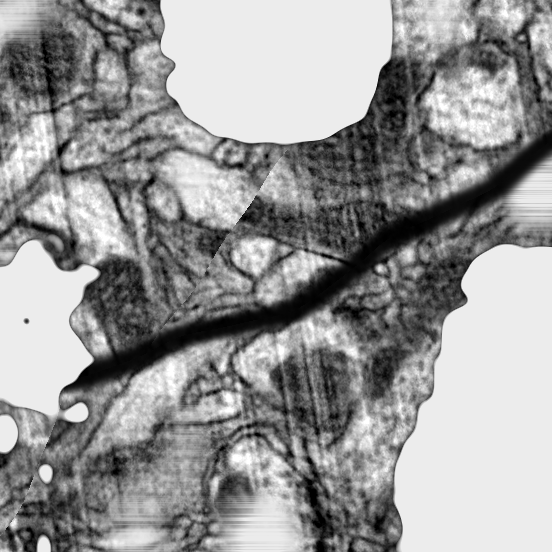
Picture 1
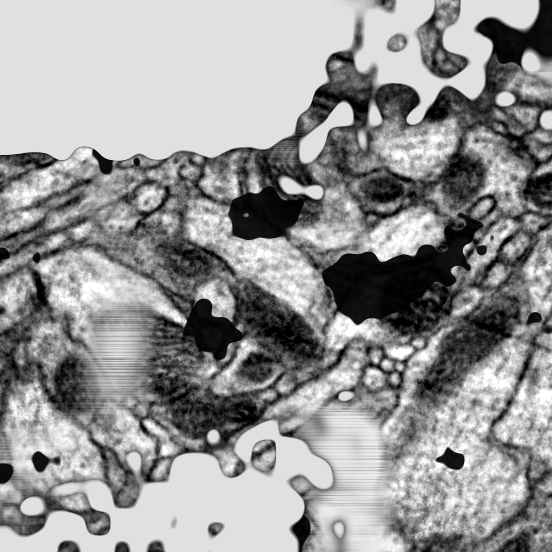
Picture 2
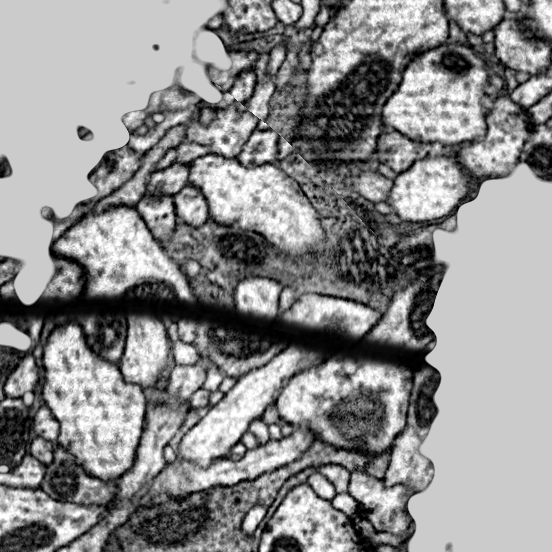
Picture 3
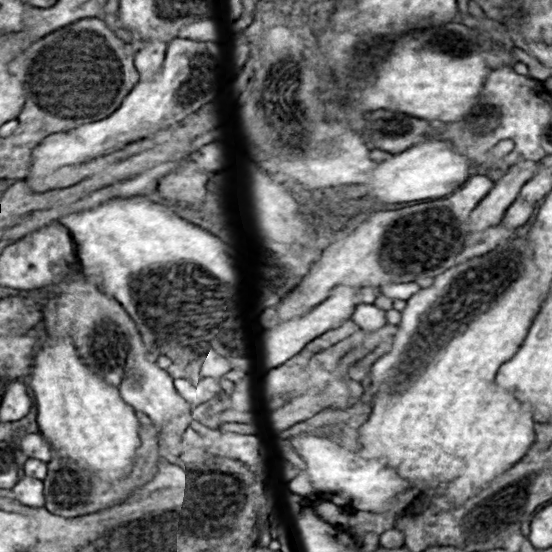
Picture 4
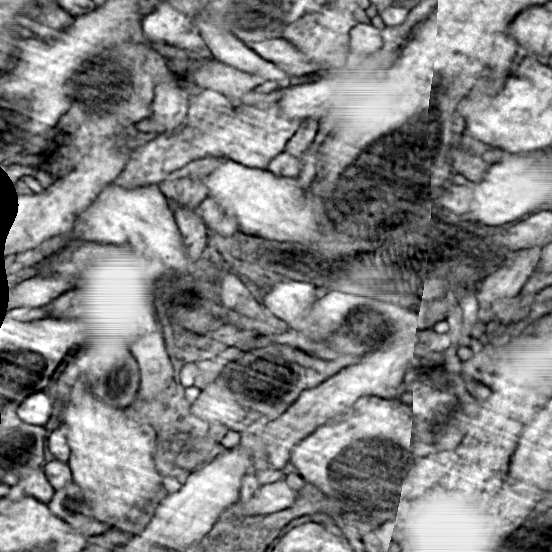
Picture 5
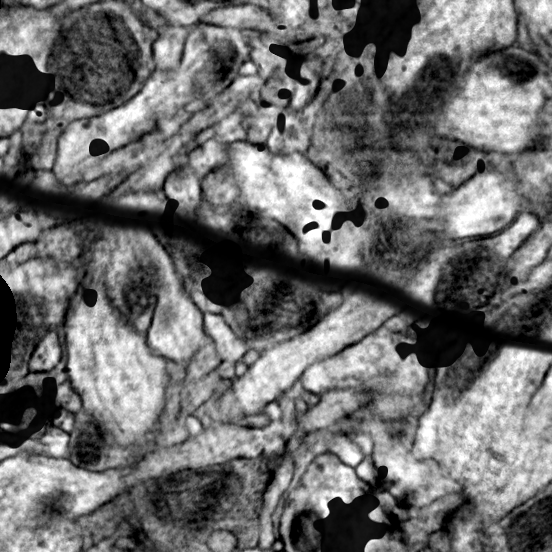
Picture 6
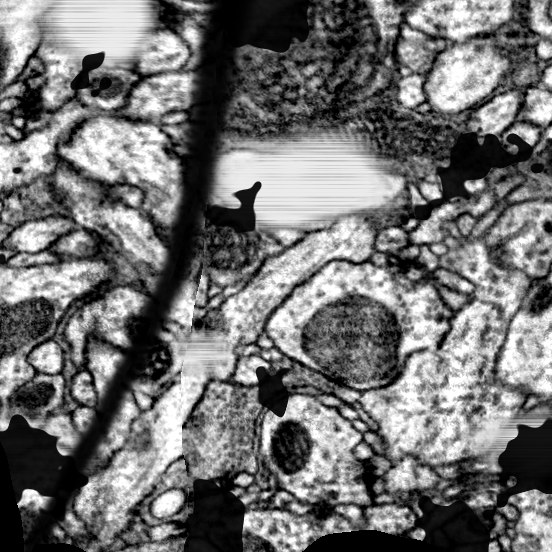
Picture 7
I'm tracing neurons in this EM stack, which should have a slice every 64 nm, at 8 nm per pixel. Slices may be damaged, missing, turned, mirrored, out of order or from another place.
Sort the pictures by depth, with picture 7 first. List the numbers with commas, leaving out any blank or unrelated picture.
7, 5, 1, 3, 6, 4, 2

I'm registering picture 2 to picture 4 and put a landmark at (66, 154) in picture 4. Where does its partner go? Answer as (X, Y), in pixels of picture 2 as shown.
(22, 199)

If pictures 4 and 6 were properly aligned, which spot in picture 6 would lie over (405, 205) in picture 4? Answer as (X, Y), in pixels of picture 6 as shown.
(459, 242)

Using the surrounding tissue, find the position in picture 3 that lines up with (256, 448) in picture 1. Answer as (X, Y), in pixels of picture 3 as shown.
(303, 498)

